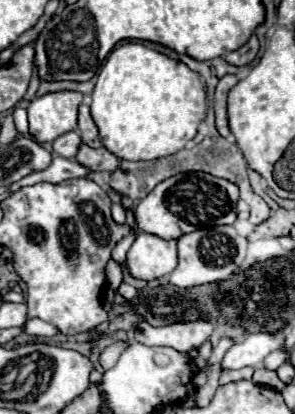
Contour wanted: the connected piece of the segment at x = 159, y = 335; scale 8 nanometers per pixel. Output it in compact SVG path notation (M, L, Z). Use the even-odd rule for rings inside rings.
M143 320L135 328L135 340L145 346L171 346L187 354L191 348L199 348L205 340L209 340L211 332L213 332L213 322L207 320L175 322L159 328Z

